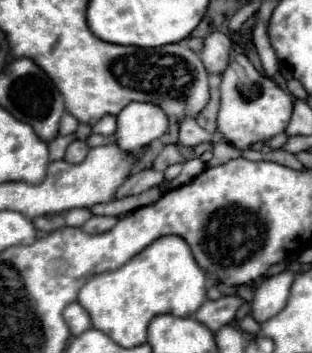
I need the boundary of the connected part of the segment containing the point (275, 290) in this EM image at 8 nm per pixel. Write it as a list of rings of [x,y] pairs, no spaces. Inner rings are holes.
[[[282,270],[278,274],[262,280],[262,284],[256,288],[254,300],[250,304],[250,308],[252,308],[250,314],[256,322],[262,324],[262,322],[270,320],[274,314],[278,314],[278,310],[282,310],[282,306],[286,306],[288,292],[290,292],[294,278],[296,278],[296,272]]]

